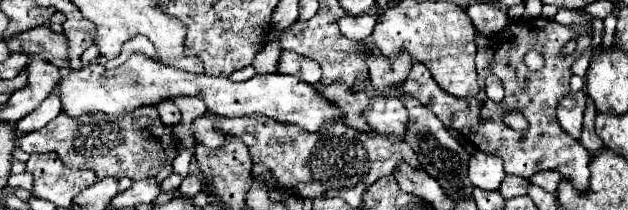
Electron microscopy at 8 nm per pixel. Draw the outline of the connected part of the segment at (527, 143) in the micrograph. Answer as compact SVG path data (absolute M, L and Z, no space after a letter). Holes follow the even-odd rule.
M520 19L512 23L504 33L496 37L496 41L486 47L478 49L476 63L480 79L486 79L490 73L498 75L504 83L506 97L502 103L494 103L486 97L484 91L480 91L474 99L454 99L452 95L446 95L438 83L434 83L430 71L422 67L420 63L414 63L410 71L410 79L402 85L402 91L414 99L418 99L422 105L434 111L438 119L448 127L458 131L466 141L470 141L476 149L498 155L504 161L508 175L518 175L524 179L530 179L538 171L558 171L566 181L570 181L578 191L588 189L590 169L588 163L592 155L580 145L580 141L570 139L562 127L558 127L556 119L556 105L562 95L570 91L568 83L572 77L570 65L584 53L584 49L590 45L590 35L574 35L570 27L562 27L560 23L554 23L552 19ZM568 41L576 41L576 51L572 55L564 55L564 47ZM534 49L538 51L546 65L540 71L530 71L524 65L524 55ZM508 109L522 109L524 117L530 121L530 129L526 131L514 131L504 121L502 115Z

